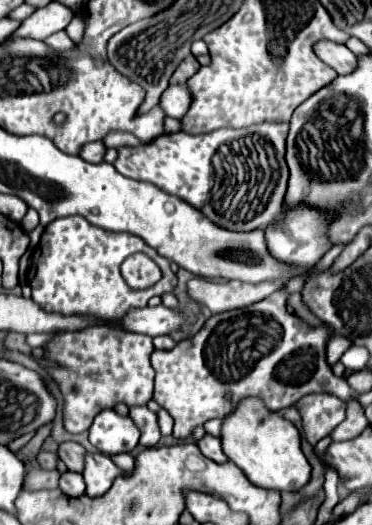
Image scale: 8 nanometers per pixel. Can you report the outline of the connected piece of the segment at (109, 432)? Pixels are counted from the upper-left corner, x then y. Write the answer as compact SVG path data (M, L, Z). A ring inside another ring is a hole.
M111 408L99 412L89 428L89 442L107 456L131 452L139 444L139 436L141 432L135 422Z

